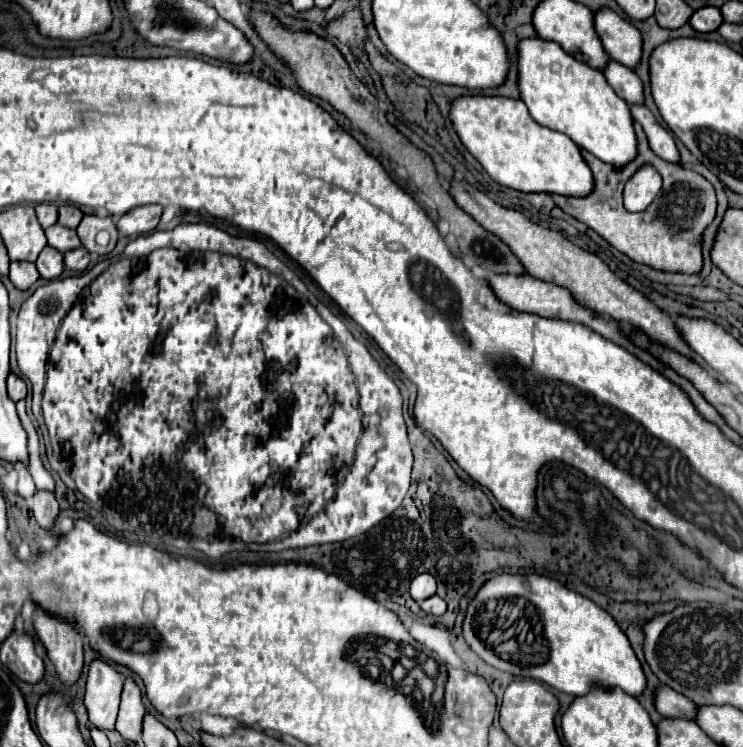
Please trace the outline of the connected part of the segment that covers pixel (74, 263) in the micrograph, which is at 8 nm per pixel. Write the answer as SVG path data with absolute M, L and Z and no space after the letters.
M77 248L77 250L69 250L65 252L65 266L73 272L83 272L87 270L91 262L91 254L85 248Z

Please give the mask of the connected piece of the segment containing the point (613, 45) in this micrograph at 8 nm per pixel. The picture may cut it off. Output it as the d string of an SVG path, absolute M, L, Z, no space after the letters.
M603 8L595 14L595 26L611 60L635 70L643 54L641 32L609 8Z

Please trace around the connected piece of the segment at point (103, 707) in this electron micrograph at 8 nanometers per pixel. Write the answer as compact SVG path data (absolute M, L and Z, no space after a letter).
M93 660L87 674L85 706L89 710L89 720L93 726L111 730L115 728L115 718L119 712L123 690L121 674L107 660Z

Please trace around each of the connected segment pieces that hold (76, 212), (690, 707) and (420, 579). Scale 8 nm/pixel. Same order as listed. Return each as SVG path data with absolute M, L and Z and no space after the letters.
M65 204L59 208L59 224L61 226L67 226L67 228L77 228L79 222L83 218L83 212L77 208L77 206L71 206L71 204Z
M659 686L657 696L655 696L655 706L661 716L665 718L685 718L685 720L695 720L697 716L697 704L681 696L669 686Z
M419 574L413 582L411 582L411 588L409 588L409 594L415 602L421 602L421 600L427 600L429 596L435 594L435 578L431 574Z

